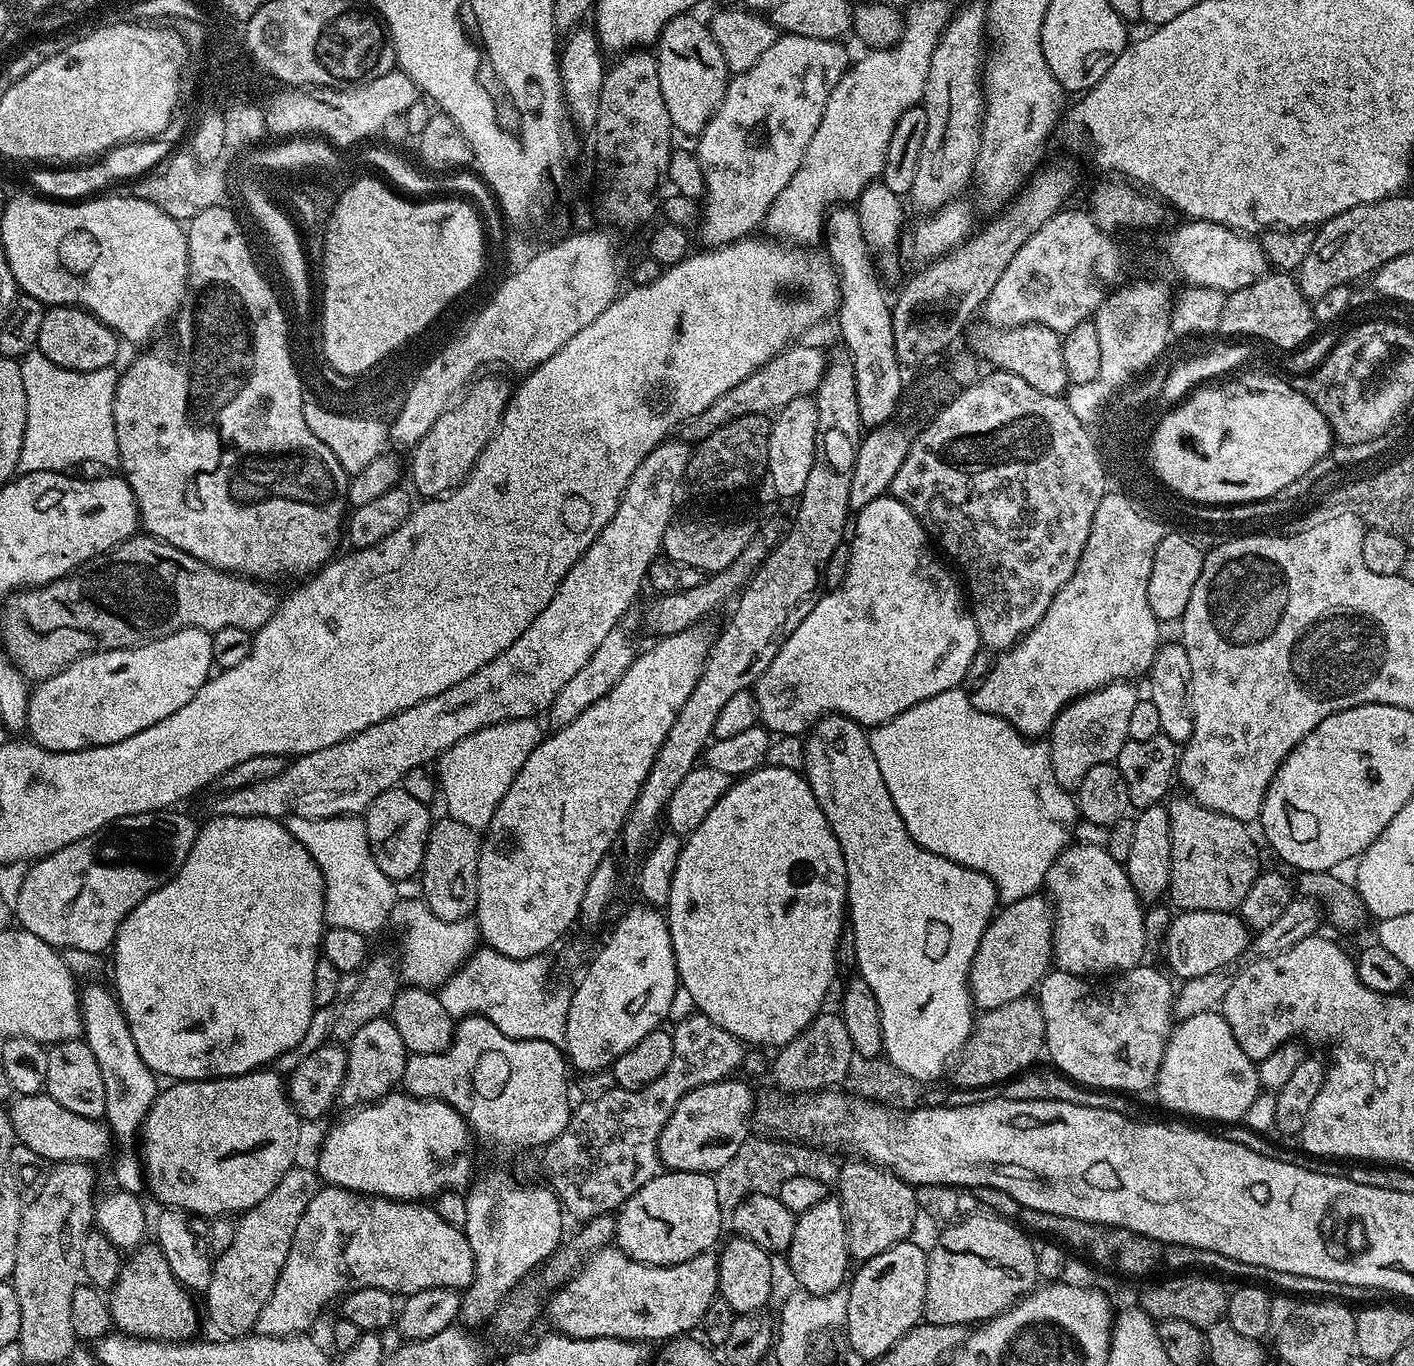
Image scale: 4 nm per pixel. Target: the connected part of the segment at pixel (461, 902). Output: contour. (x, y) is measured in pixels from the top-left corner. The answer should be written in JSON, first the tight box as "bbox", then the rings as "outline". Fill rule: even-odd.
{"bbox":[418,818,482,922],"outline":[[[451,818],[437,819],[428,831],[424,851],[424,867],[418,873],[418,881],[424,887],[422,899],[438,918],[446,922],[469,919],[475,913],[478,898],[478,862],[482,847],[477,829],[462,826]]]}

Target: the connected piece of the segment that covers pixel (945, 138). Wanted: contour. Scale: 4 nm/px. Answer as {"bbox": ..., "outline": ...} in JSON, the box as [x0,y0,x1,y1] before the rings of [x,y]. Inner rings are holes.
{"bbox":[910,3,986,214],"outline":[[[983,3],[968,4],[949,19],[930,58],[930,74],[922,101],[926,110],[926,138],[922,141],[922,158],[918,158],[918,174],[910,193],[910,204],[912,200],[920,214],[931,214],[946,207],[973,179],[980,127],[984,125],[982,69],[985,59],[986,8]]]}

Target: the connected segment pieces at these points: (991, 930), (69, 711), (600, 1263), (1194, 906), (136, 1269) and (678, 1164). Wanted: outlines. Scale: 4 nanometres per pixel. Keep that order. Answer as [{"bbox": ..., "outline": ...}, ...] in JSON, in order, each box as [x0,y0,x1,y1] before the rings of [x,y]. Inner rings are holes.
[{"bbox":[968,894,1053,1010],"outline":[[[1037,894],[1016,900],[1013,904],[1004,904],[993,915],[992,921],[982,934],[982,942],[978,942],[978,950],[972,959],[968,971],[968,988],[972,992],[972,1002],[977,1009],[987,1010],[1006,1006],[1018,998],[1029,995],[1048,975],[1053,963],[1052,954],[1053,904],[1047,895]]]},{"bbox":[27,628,213,752],"outline":[[[183,628],[166,638],[151,640],[149,644],[139,644],[136,648],[105,648],[99,652],[92,652],[88,656],[83,656],[80,660],[75,660],[70,666],[61,668],[60,672],[54,674],[49,680],[39,681],[31,689],[28,698],[27,735],[32,743],[55,752],[73,752],[83,748],[97,748],[107,744],[117,744],[122,742],[122,738],[130,738],[130,734],[138,734],[138,730],[146,730],[146,726],[154,726],[154,722],[162,722],[162,718],[170,718],[170,714],[174,714],[174,710],[182,710],[182,706],[186,706],[186,702],[190,702],[190,698],[194,698],[194,694],[198,694],[200,687],[210,679],[213,668],[212,638],[209,633],[200,628]]]},{"bbox":[546,1246,720,1341],"outline":[[[609,1246],[598,1250],[580,1265],[576,1274],[552,1293],[546,1304],[546,1320],[553,1324],[561,1336],[574,1338],[618,1338],[619,1340],[671,1341],[683,1337],[691,1328],[700,1328],[702,1318],[712,1300],[717,1299],[720,1283],[720,1261],[715,1251],[703,1252],[686,1262],[670,1266],[654,1266],[631,1260],[622,1249]]]},{"bbox":[1167,794,1262,912],"outline":[[[1180,794],[1177,800],[1169,799],[1168,825],[1170,826],[1170,878],[1168,879],[1167,899],[1177,904],[1180,912],[1230,912],[1239,909],[1246,890],[1255,882],[1262,871],[1260,852],[1256,840],[1248,833],[1245,821],[1210,810],[1198,801]]]},{"bbox":[108,1247,196,1341],"outline":[[[148,1247],[135,1249],[136,1260],[123,1261],[116,1285],[110,1289],[108,1309],[113,1325],[125,1336],[134,1336],[137,1340],[191,1341],[196,1332],[196,1304],[192,1301],[195,1299],[174,1278],[159,1247]]]},{"bbox":[658,1079,758,1173],"outline":[[[736,1079],[698,1086],[674,1106],[674,1114],[670,1114],[658,1138],[660,1163],[667,1171],[716,1173],[748,1141],[748,1123],[753,1123],[758,1100],[755,1095],[752,1097],[750,1085]]]}]

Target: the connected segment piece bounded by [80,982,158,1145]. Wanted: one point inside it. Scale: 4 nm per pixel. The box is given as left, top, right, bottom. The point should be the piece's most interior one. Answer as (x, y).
(130, 1086)

